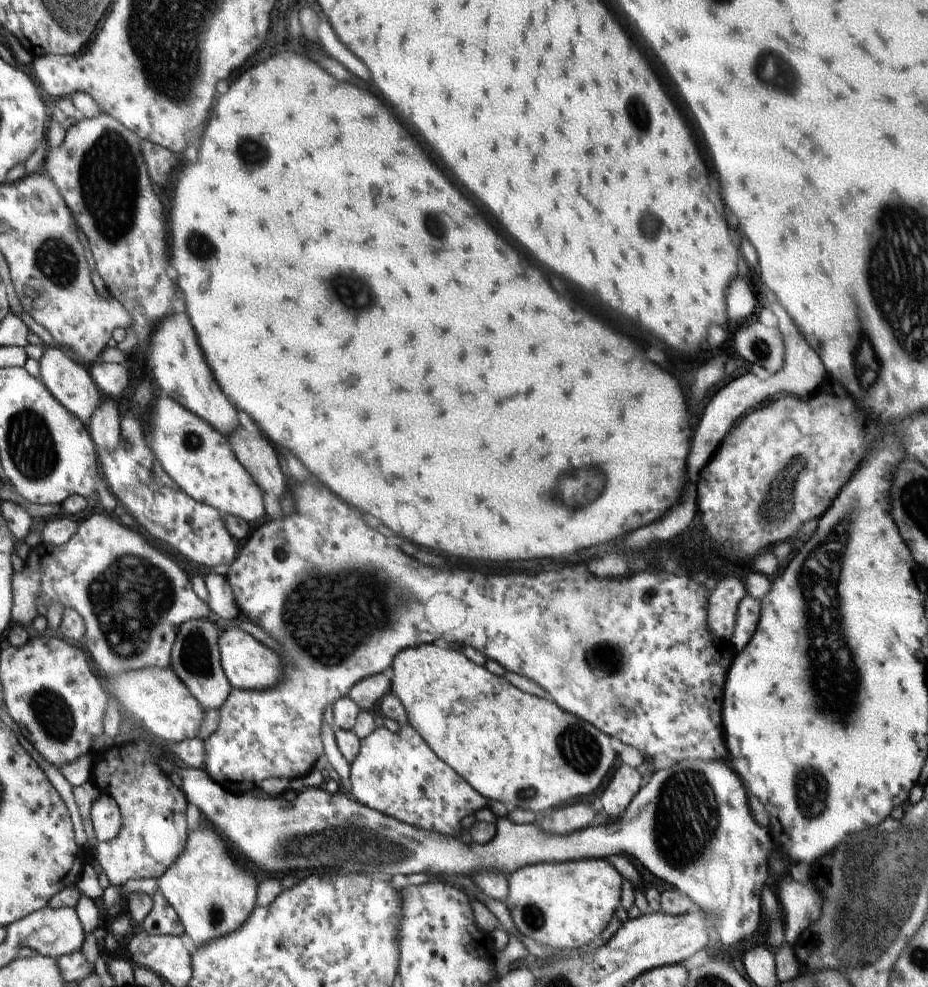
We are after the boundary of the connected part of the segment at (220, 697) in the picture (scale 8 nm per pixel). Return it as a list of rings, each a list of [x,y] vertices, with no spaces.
[[[190,620],[179,627],[178,636],[171,647],[171,670],[186,686],[190,695],[198,702],[204,712],[220,709],[233,690],[220,663],[217,644],[219,636],[216,623],[212,620]]]

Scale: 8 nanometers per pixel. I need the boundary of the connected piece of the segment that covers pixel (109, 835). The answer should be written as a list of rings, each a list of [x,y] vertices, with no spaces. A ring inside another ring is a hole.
[[[102,791],[90,810],[91,824],[95,838],[100,841],[112,841],[121,830],[121,813],[115,799]]]

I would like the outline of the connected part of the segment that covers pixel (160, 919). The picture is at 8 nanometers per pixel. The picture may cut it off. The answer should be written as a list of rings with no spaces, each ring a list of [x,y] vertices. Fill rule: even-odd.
[[[206,822],[189,832],[182,854],[157,880],[158,890],[151,896],[153,908],[144,920],[143,928],[150,935],[184,938],[190,950],[237,932],[257,906],[257,881],[254,876],[240,867],[236,856]]]

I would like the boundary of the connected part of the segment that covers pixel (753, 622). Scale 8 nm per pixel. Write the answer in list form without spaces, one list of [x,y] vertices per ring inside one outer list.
[[[747,595],[737,609],[736,623],[733,636],[730,638],[732,648],[736,654],[749,644],[755,634],[761,614],[761,602]]]

